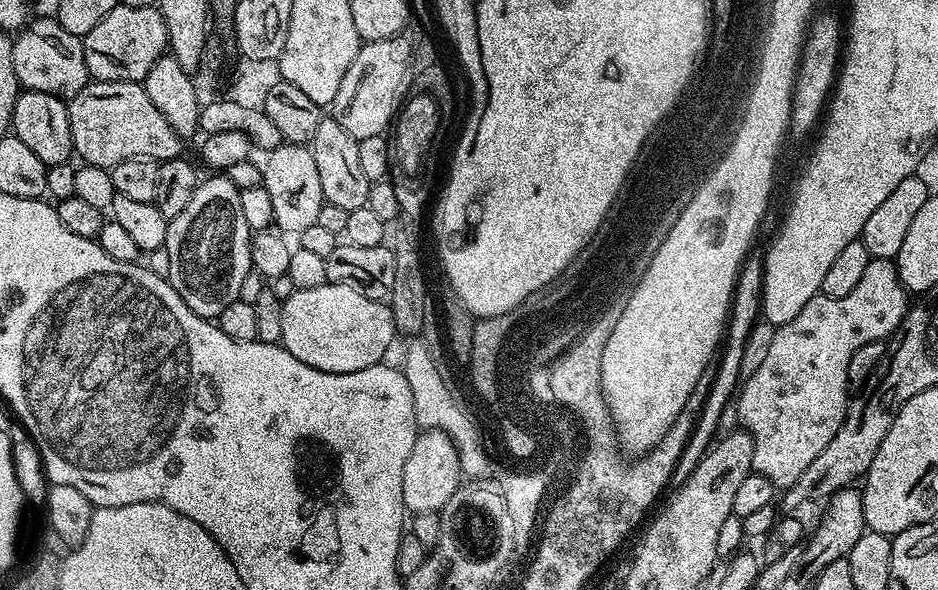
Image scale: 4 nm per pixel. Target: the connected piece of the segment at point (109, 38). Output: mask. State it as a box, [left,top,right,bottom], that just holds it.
[82,2,168,82]

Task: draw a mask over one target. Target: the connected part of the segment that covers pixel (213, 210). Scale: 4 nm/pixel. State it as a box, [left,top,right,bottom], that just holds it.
[163,174,253,318]

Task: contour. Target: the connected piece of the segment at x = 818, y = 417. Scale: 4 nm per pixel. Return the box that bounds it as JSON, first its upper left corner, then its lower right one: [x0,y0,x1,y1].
[735,258,910,490]

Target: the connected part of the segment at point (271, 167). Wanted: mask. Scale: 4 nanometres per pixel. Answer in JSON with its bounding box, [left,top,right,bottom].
[262,142,326,234]

